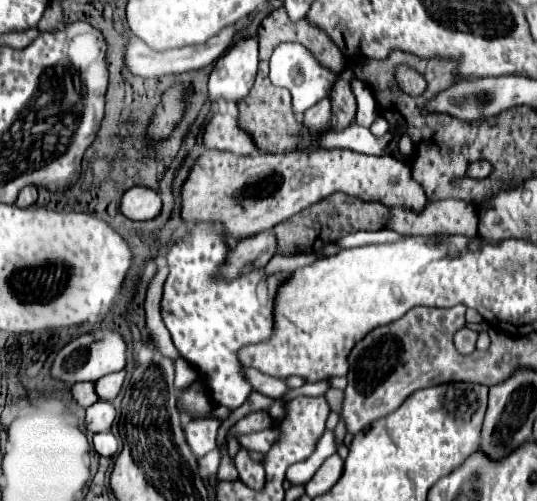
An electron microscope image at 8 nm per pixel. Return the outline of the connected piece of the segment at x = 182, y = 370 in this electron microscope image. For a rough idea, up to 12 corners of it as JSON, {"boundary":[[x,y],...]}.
{"boundary":[[175,361],[175,387],[183,389],[197,379],[197,371],[183,361]]}

